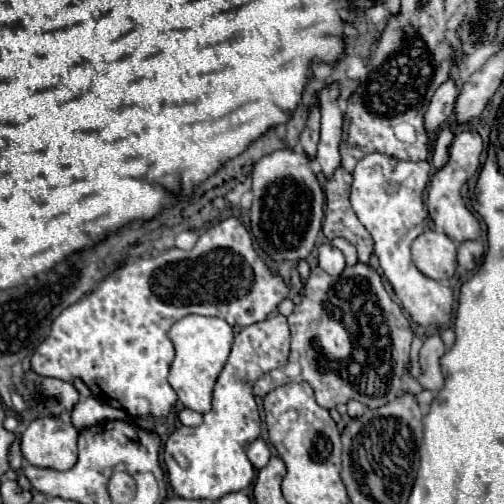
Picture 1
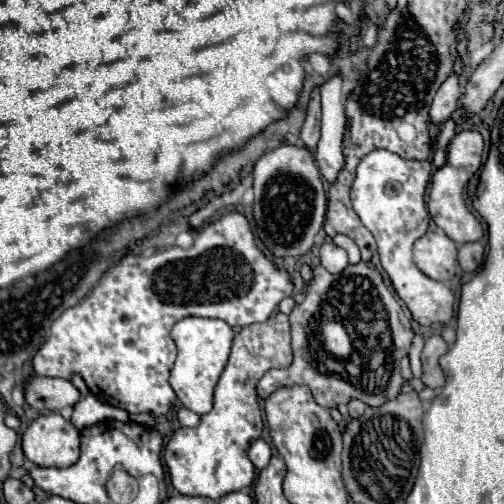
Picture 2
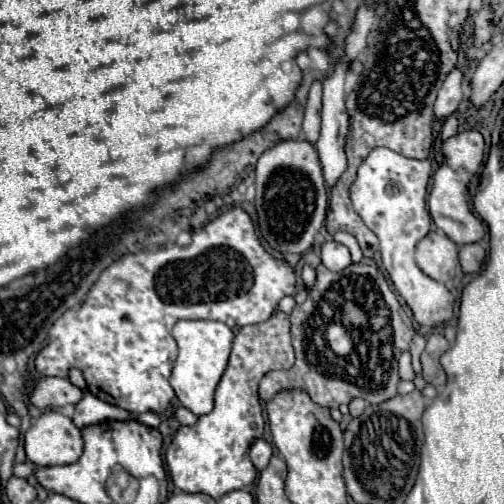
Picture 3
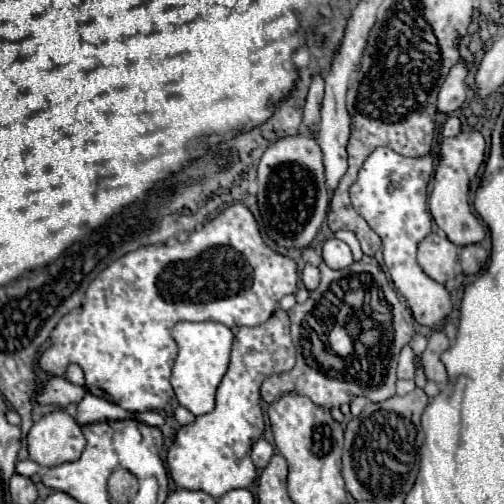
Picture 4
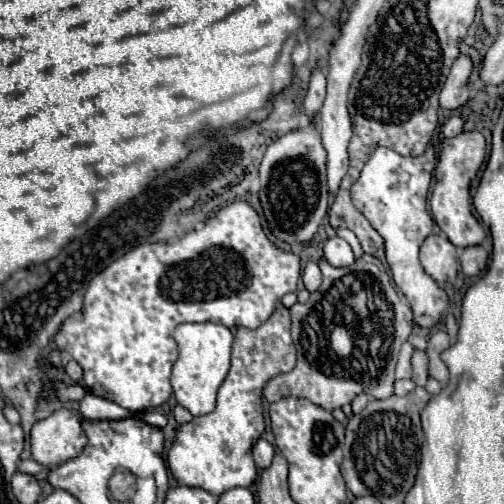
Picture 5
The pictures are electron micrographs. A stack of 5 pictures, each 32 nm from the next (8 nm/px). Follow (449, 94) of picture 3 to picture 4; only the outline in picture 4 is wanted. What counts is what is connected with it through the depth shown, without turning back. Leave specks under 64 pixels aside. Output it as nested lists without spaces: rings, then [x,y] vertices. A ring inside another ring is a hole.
[[[460,58],[452,66],[444,86],[440,88],[440,94],[438,94],[438,110],[440,112],[454,112],[464,104],[464,100],[466,100],[466,84],[464,84],[466,76],[468,76],[468,64]]]

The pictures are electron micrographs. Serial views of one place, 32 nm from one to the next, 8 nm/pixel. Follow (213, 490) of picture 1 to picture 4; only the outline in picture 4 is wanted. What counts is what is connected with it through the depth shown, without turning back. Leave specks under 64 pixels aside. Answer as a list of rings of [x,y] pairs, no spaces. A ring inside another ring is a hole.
[[[278,308],[268,322],[256,328],[240,328],[234,346],[230,368],[216,392],[216,408],[210,414],[198,416],[192,424],[176,432],[174,444],[168,450],[166,462],[178,488],[204,490],[220,498],[232,488],[248,488],[258,472],[250,458],[252,444],[264,432],[264,416],[260,406],[262,382],[280,372],[292,370],[296,364],[296,348],[290,338],[288,312]]]

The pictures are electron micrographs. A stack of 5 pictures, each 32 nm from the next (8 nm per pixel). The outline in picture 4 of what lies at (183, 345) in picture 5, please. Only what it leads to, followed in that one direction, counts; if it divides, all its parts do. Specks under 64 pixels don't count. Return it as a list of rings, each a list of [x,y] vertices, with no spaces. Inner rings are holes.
[[[178,322],[172,330],[172,336],[180,348],[170,378],[176,400],[194,416],[208,414],[214,410],[216,388],[222,382],[230,364],[230,348],[234,334],[220,322]]]

